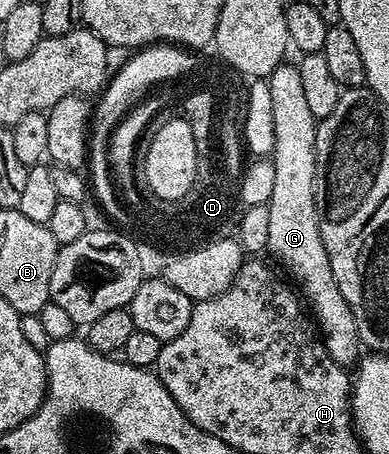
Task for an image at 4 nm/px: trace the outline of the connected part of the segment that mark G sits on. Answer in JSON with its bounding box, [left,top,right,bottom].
[267,61,363,369]

